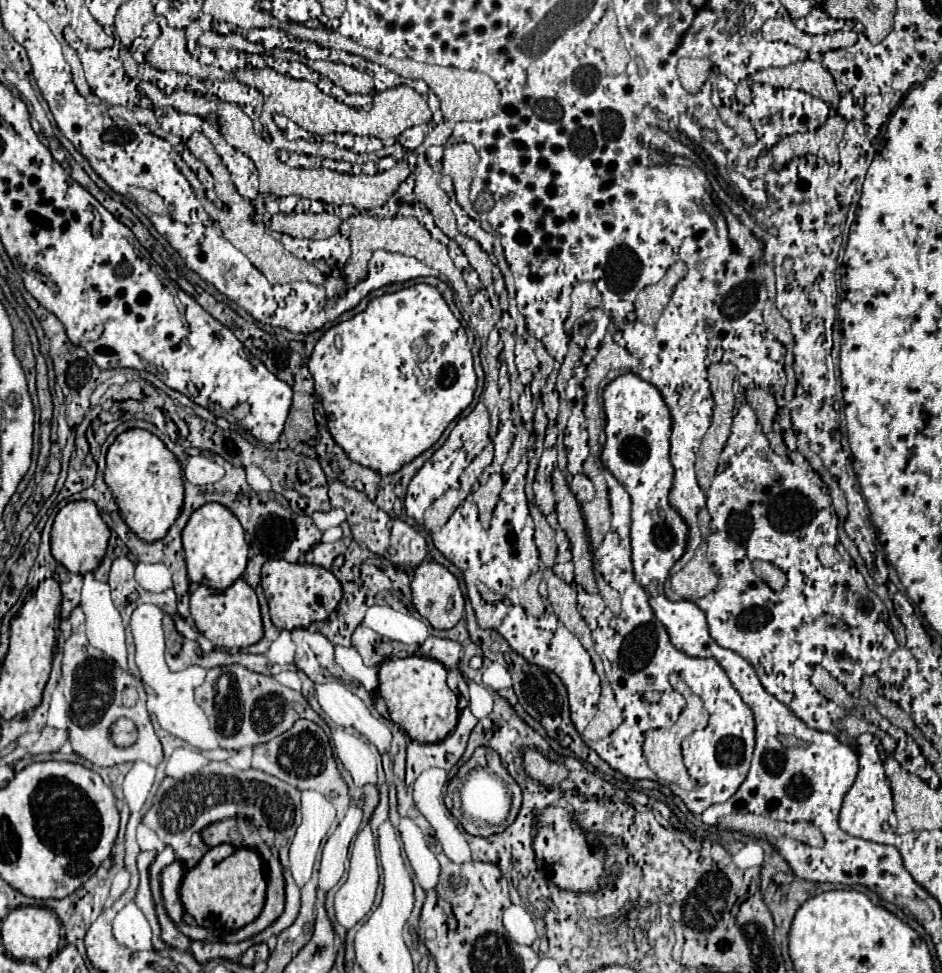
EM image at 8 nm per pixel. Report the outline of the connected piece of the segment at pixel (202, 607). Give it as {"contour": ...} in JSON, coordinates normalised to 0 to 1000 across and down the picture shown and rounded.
{"contour":[[[257,594],[236,608],[225,606],[221,602],[210,602],[202,610],[202,629],[208,639],[208,645],[229,666],[263,666],[280,656],[280,643],[272,608]]]}

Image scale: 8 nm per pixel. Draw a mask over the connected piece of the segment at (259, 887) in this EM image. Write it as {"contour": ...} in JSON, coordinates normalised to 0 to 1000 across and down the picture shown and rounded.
{"contour":[[[244,867],[223,872],[208,892],[197,896],[191,913],[191,925],[210,952],[238,958],[259,954],[274,943],[282,927],[282,904],[276,878],[265,872],[251,872]]]}

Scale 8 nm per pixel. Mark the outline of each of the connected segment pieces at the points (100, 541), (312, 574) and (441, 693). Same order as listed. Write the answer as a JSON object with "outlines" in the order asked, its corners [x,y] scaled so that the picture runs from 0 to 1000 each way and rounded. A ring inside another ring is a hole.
{"outlines":[[[[96,514],[74,516],[59,528],[59,534],[55,541],[55,571],[74,588],[93,590],[93,588],[100,588],[110,576],[115,553],[117,553],[117,543],[108,534],[100,516]]],[[[285,576],[278,582],[278,604],[295,647],[327,645],[333,639],[344,639],[363,617],[363,600],[350,586],[331,580],[308,580],[304,576]]],[[[433,674],[410,678],[401,691],[401,711],[412,724],[414,740],[442,763],[467,763],[486,744],[486,715],[473,703],[473,687],[465,678]]]]}

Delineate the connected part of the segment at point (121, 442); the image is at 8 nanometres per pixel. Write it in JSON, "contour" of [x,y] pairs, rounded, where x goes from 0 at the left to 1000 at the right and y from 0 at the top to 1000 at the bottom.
{"contour":[[[136,442],[121,452],[113,467],[110,493],[119,504],[119,510],[136,543],[157,559],[172,555],[172,551],[176,551],[180,545],[180,539],[185,539],[185,534],[191,530],[195,518],[191,475],[170,450],[155,442]]]}

